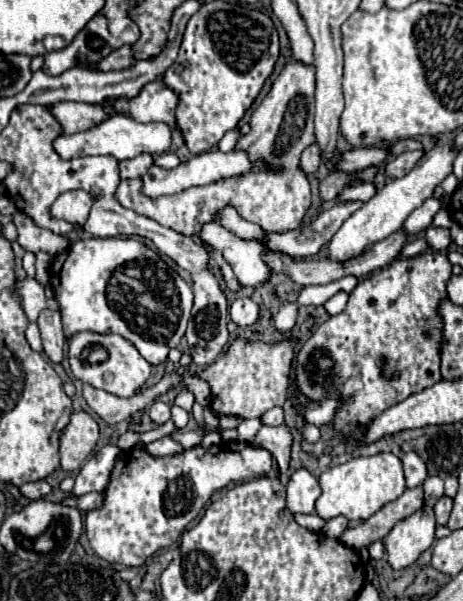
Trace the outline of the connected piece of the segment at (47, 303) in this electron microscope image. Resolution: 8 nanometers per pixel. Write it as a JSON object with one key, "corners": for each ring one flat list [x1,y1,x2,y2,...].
{"corners":[[24,279,24,281,16,281,16,293,22,299,22,307,29,320,35,321,37,309,56,309,58,311,58,301,56,297,46,297,44,295,44,287,40,287,40,283,36,283,36,279]]}

